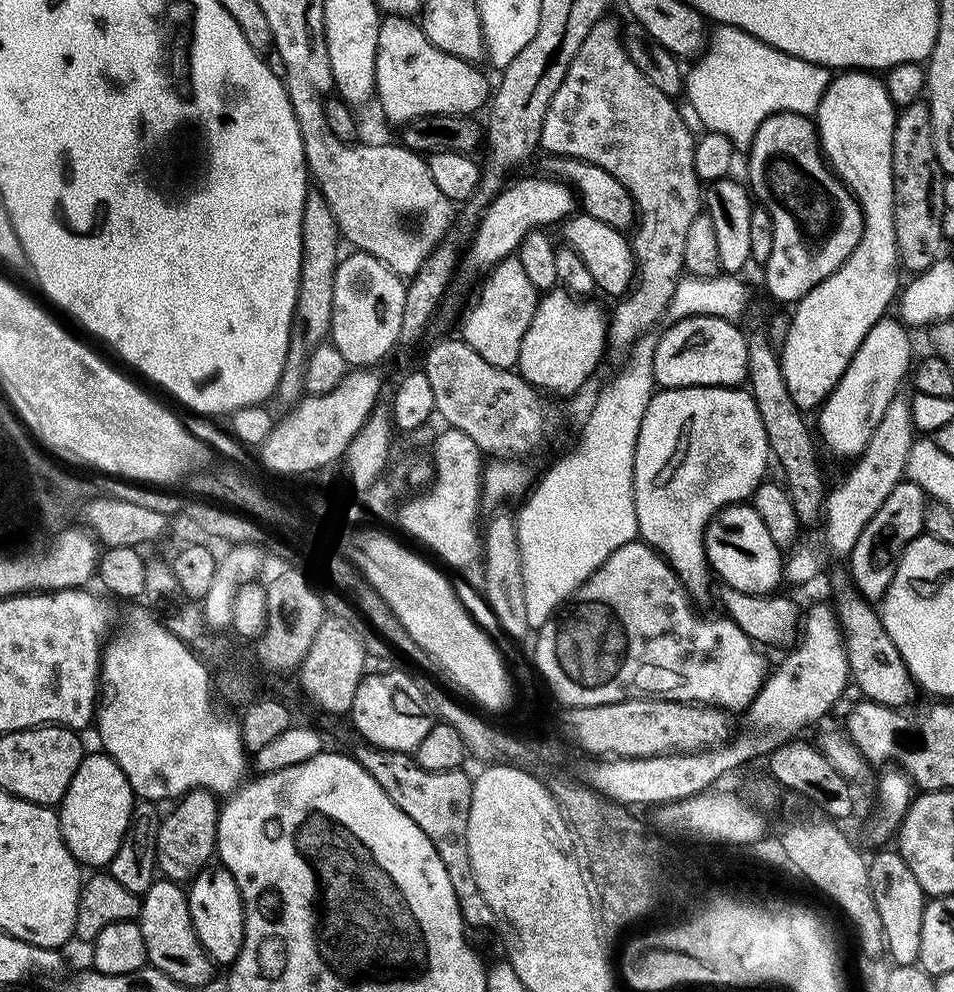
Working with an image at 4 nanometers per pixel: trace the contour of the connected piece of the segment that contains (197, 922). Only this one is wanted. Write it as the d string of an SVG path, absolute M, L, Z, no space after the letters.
M209 866L193 876L186 888L188 909L198 942L212 959L213 965L231 966L238 958L244 941L244 903L238 882L222 866Z

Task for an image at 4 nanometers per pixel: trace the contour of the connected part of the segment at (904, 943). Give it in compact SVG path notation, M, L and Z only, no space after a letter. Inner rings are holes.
M899 851L880 852L868 860L870 870L870 894L874 894L874 906L882 918L882 931L886 934L886 952L892 955L891 963L916 964L918 950L922 943L922 914L926 897L918 878L910 871L910 866L900 857Z

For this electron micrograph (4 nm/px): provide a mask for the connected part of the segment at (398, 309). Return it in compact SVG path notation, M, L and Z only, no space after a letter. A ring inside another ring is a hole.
M352 250L341 259L340 264L336 267L334 274L334 310L332 311L332 330L330 333L330 343L338 350L338 354L342 354L342 358L346 358L346 362L353 368L370 368L379 365L379 360L384 360L392 352L392 347L400 344L400 331L402 330L402 306L406 306L406 287L405 281L396 275L394 270L390 270L378 258L374 258L370 254L359 250Z

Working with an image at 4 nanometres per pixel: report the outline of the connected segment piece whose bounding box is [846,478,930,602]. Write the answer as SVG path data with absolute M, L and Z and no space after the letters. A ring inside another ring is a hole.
M905 478L898 486L894 486L894 490L890 490L890 495L886 502L882 502L878 514L874 514L874 518L866 522L862 534L858 534L854 550L846 557L846 568L855 591L865 600L883 601L890 582L894 582L894 574L906 546L910 546L910 542L917 540L924 532L924 519L929 503L928 493L923 492L913 480Z

